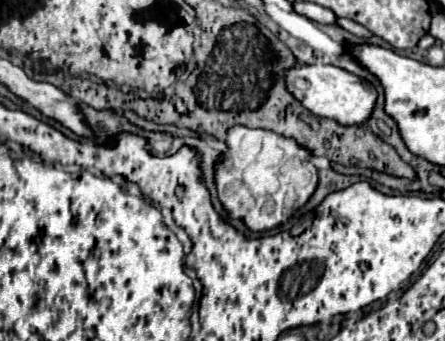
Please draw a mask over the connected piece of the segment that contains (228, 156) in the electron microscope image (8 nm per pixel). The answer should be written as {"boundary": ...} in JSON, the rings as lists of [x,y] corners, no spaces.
{"boundary":[[[234,125],[226,131],[224,145],[226,149],[214,163],[214,185],[218,191],[218,201],[222,205],[222,211],[226,211],[230,219],[242,221],[244,227],[252,233],[264,233],[284,225],[314,195],[318,187],[318,169],[310,161],[312,151],[300,145],[296,139],[288,139],[268,129],[250,129],[244,125]]]}

